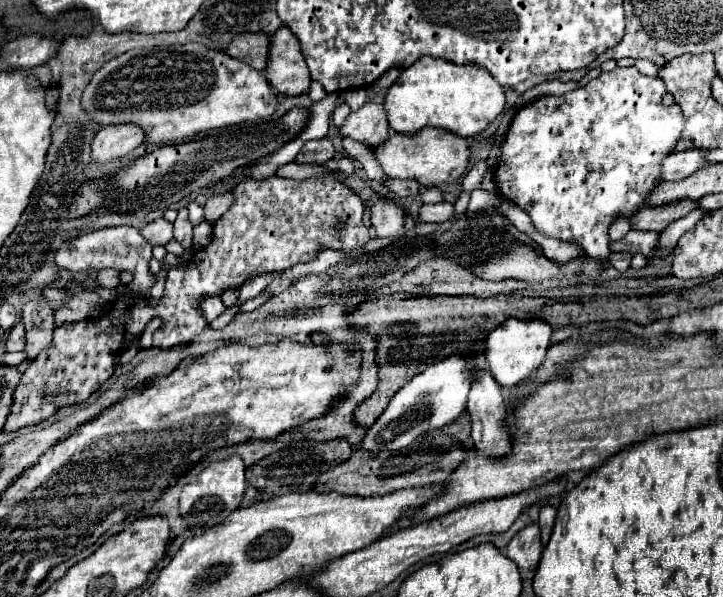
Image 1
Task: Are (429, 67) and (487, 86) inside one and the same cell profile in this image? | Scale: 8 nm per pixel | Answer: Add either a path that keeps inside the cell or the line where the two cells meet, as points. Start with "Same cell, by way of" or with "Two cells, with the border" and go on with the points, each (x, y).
Same cell, by way of (431, 82)

